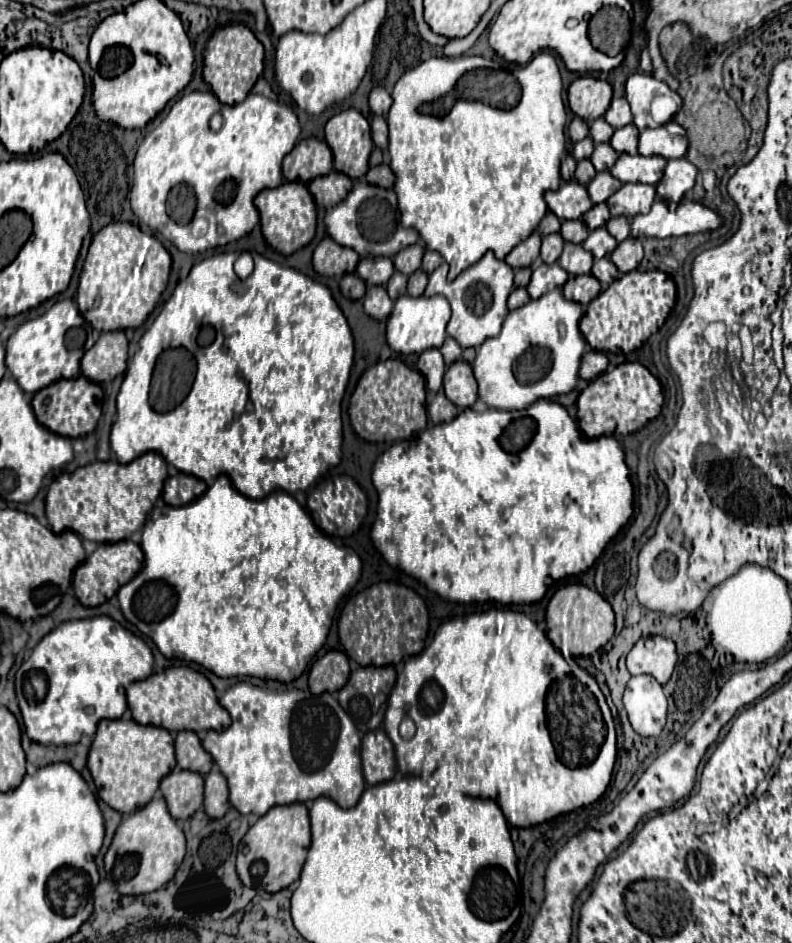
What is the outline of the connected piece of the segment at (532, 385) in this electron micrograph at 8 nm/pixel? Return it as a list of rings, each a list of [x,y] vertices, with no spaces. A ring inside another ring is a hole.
[[[560,288],[544,294],[538,300],[530,300],[522,308],[508,312],[500,334],[494,338],[488,338],[476,350],[476,360],[472,368],[478,380],[480,400],[484,400],[490,408],[496,408],[496,410],[524,410],[540,398],[554,398],[574,390],[578,384],[580,358],[586,348],[586,340],[578,328],[582,314],[584,314],[582,306],[578,302],[568,302],[562,296]]]

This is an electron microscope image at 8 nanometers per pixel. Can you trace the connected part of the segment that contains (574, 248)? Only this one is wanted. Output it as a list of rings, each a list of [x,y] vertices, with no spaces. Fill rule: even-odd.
[[[566,242],[564,252],[558,260],[558,264],[572,276],[590,274],[592,262],[594,262],[594,256],[588,250],[584,250],[580,244],[572,244],[572,242]]]

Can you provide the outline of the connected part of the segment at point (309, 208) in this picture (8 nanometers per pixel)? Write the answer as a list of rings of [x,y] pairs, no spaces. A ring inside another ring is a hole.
[[[284,182],[272,190],[262,190],[256,198],[254,204],[260,212],[260,224],[262,224],[262,234],[266,242],[282,252],[282,254],[292,254],[298,248],[306,246],[316,232],[316,204],[312,194],[308,192],[306,184],[302,182]]]

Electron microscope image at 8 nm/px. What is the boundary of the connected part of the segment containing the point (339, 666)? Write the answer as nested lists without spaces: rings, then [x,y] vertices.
[[[338,650],[326,652],[320,660],[314,662],[308,676],[308,686],[314,694],[338,692],[350,676],[350,666],[346,664],[346,654]]]

